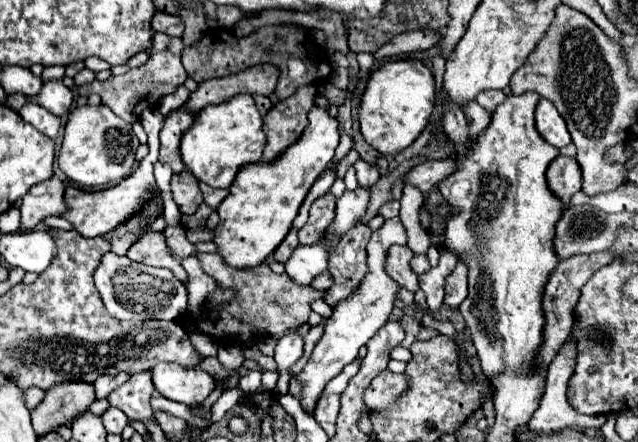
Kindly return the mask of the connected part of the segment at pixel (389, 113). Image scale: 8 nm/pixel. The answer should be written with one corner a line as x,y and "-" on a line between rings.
389,60
371,72
359,100
361,134
369,146
381,154
399,154
421,134
433,112
435,82
431,70
421,60

